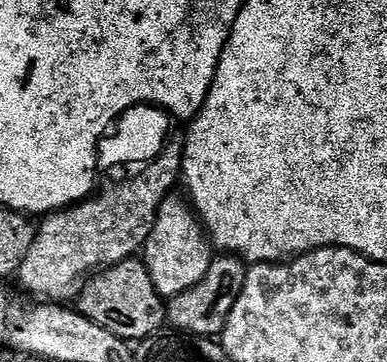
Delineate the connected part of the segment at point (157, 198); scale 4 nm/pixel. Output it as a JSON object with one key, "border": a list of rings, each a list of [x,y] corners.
{"border":[[[171,139],[160,155],[139,171],[143,172],[138,180],[101,189],[89,200],[49,213],[37,225],[32,250],[18,267],[16,280],[22,283],[21,291],[42,302],[70,302],[91,274],[137,257],[152,234],[158,207],[173,193],[174,183],[179,183],[183,147],[181,139]]]}

